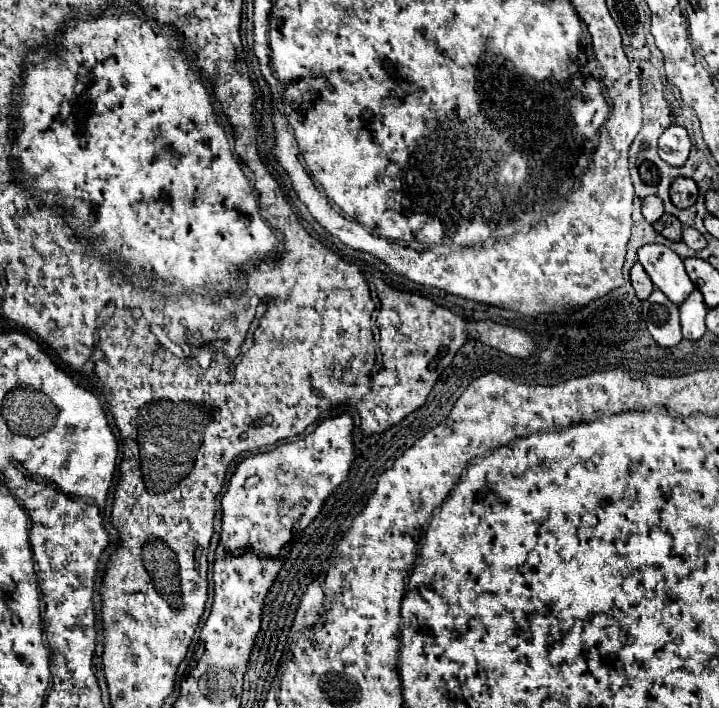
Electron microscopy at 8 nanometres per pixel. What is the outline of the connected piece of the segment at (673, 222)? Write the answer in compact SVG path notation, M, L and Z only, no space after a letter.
M664 214L658 222L654 222L654 230L660 232L662 236L666 236L668 240L674 240L674 242L682 240L682 224L672 214Z

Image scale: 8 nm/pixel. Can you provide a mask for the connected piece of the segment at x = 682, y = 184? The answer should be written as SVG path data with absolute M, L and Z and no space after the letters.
M676 178L670 186L670 200L678 208L690 208L698 198L698 186L692 178Z

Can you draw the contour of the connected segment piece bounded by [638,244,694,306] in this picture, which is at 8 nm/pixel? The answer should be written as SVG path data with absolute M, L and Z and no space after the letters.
M646 244L638 250L638 260L652 284L662 290L674 304L682 304L694 290L680 256L662 244Z

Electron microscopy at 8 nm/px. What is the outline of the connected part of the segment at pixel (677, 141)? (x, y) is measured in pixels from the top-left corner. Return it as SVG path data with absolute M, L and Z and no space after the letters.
M668 126L658 142L658 154L670 166L684 166L690 154L690 138L684 126Z

